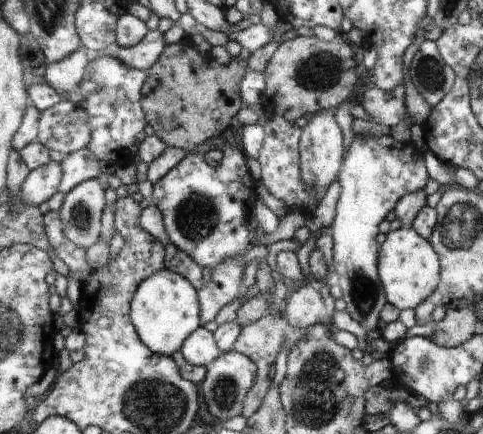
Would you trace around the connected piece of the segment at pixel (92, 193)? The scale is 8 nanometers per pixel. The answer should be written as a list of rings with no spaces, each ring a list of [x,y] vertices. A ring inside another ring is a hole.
[[[102,178],[86,180],[76,186],[60,208],[60,222],[68,242],[84,252],[100,242],[102,214],[106,210],[106,190]]]

